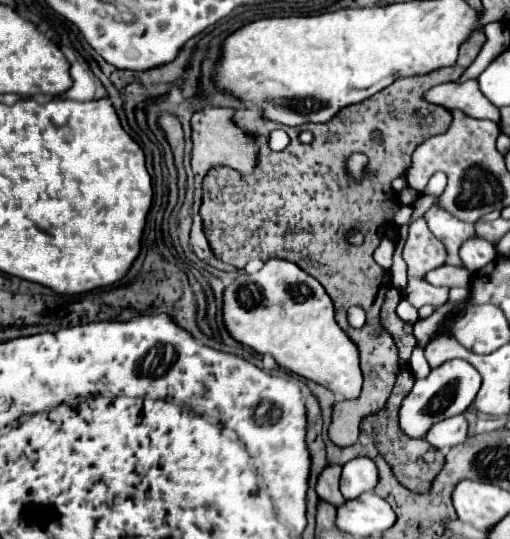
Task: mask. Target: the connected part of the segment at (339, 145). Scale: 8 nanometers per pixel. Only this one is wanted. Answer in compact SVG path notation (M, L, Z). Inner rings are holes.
M475 30L475 34L461 44L455 66L439 68L427 76L399 78L373 98L345 106L331 122L283 128L291 142L281 152L269 148L269 132L279 128L279 124L263 118L257 106L241 108L235 114L235 122L261 138L259 170L243 176L231 168L213 168L203 180L201 218L213 254L235 268L243 268L251 258L285 258L295 262L325 286L335 304L337 324L359 346L365 382L357 400L345 400L333 408L329 438L337 446L353 446L359 442L361 420L385 406L395 378L403 368L395 340L391 340L391 334L379 322L379 310L391 286L391 278L387 270L375 264L371 254L389 232L389 226L395 228L393 216L401 208L391 182L407 172L411 154L421 142L435 134L443 134L451 124L447 108L427 104L421 96L435 84L457 80L475 60L483 42L483 30ZM303 130L313 132L315 140L311 144L299 142L297 134ZM373 130L383 134L381 144L371 142ZM353 152L363 152L369 158L369 176L365 176L361 184L351 184L347 180L345 162ZM353 226L365 232L365 242L361 246L351 246L345 240L345 232ZM353 304L363 306L367 312L363 328L351 328L347 322L347 308Z

